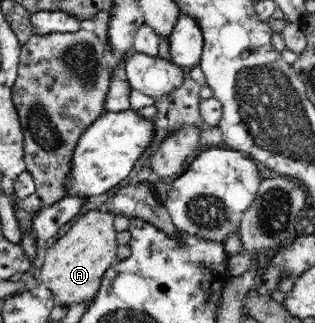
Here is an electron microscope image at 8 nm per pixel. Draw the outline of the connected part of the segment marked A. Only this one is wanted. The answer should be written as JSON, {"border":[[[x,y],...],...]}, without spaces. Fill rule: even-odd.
{"border":[[[105,208],[91,209],[77,218],[77,221],[45,251],[41,268],[41,280],[59,303],[66,307],[73,303],[93,300],[99,292],[107,268],[117,264],[117,230],[113,220],[115,213]]]}

